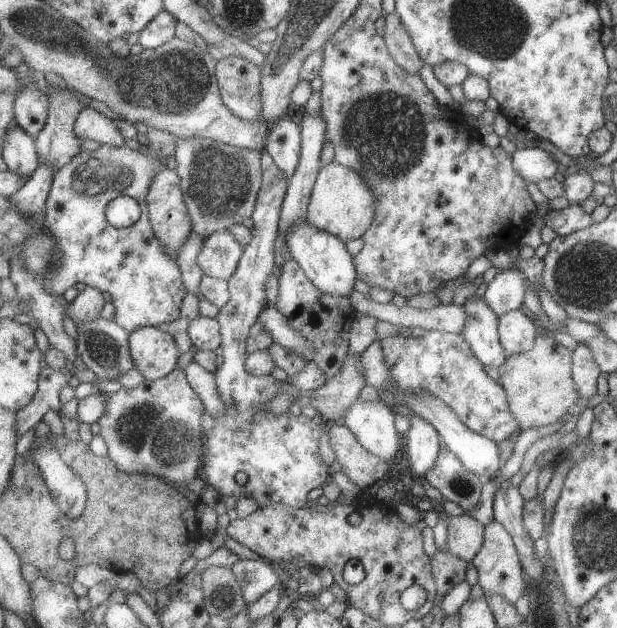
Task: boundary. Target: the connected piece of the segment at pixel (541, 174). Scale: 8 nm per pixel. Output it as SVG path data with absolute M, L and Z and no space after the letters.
M534 147L517 150L512 155L512 161L521 178L534 183L554 178L562 170L552 154Z

